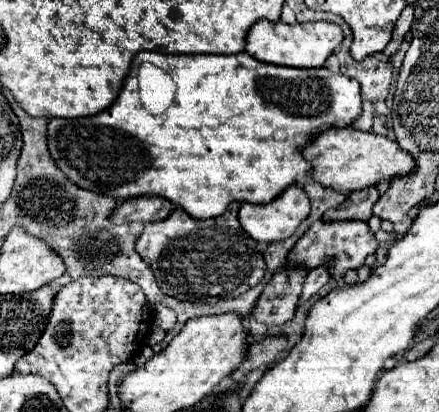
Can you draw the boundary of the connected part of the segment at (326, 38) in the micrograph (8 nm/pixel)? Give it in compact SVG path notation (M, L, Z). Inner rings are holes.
M267 19L257 21L245 39L245 53L249 53L253 59L273 65L285 65L285 67L321 67L325 59L335 51L335 47L343 41L343 31L335 23L317 21L317 23L271 23Z

